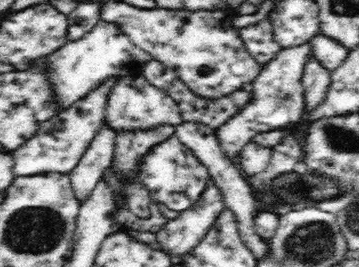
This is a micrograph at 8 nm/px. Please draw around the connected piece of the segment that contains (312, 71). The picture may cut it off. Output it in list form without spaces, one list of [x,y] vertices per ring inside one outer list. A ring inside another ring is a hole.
[[[314,55],[309,56],[303,69],[301,81],[307,105],[305,114],[308,114],[312,109],[318,108],[326,100],[331,74]]]

